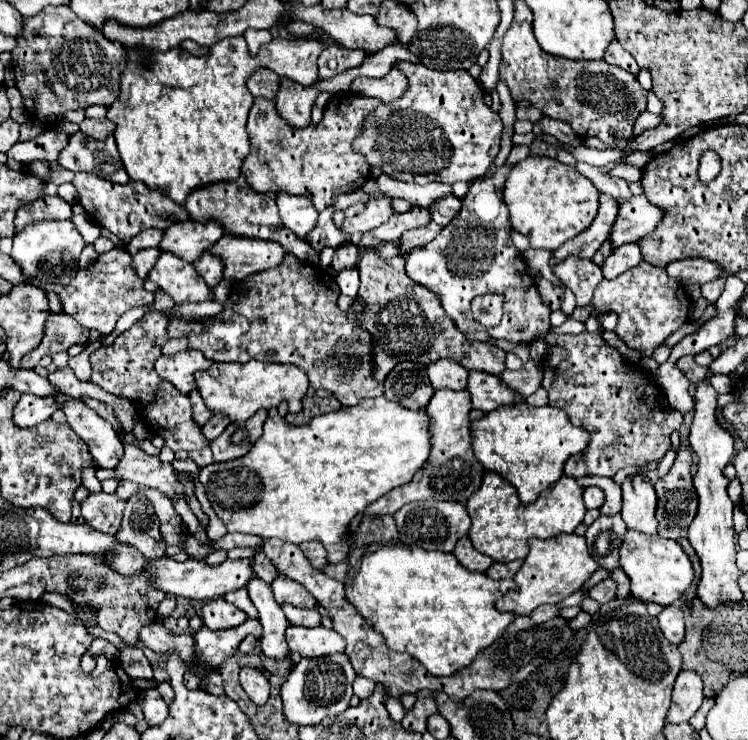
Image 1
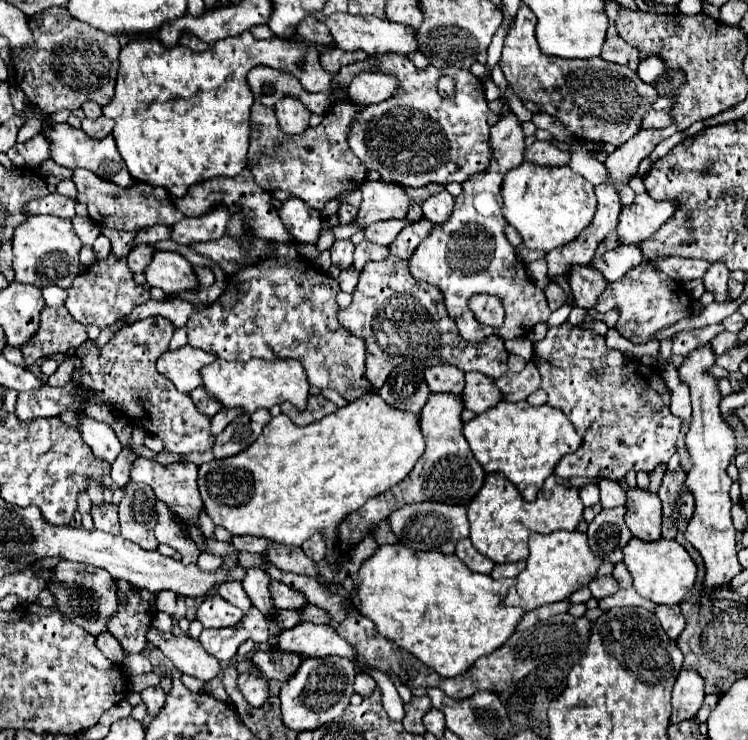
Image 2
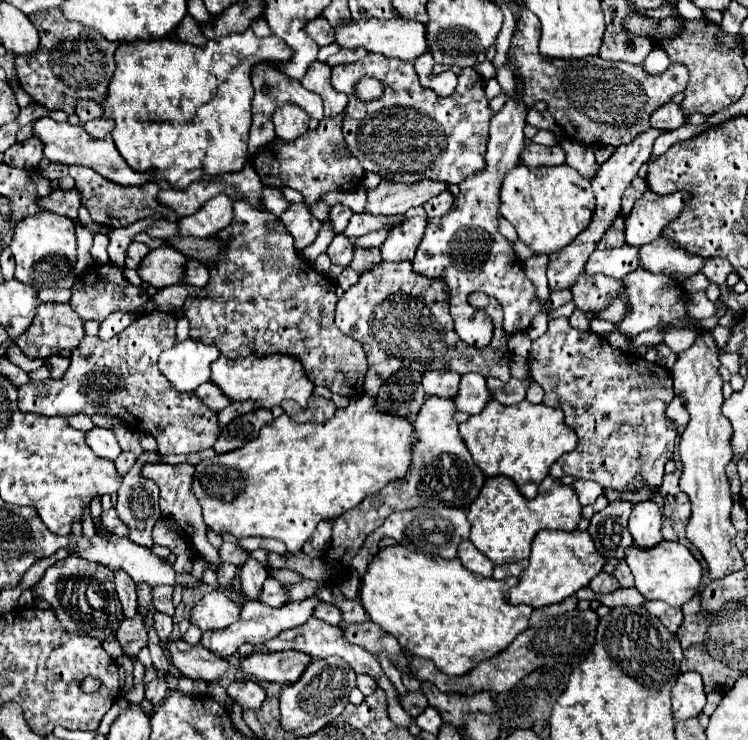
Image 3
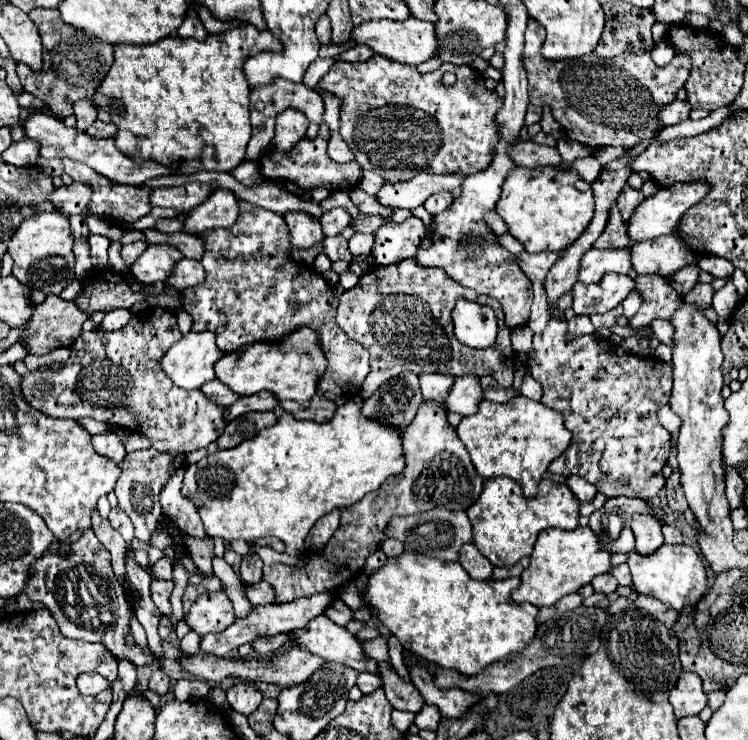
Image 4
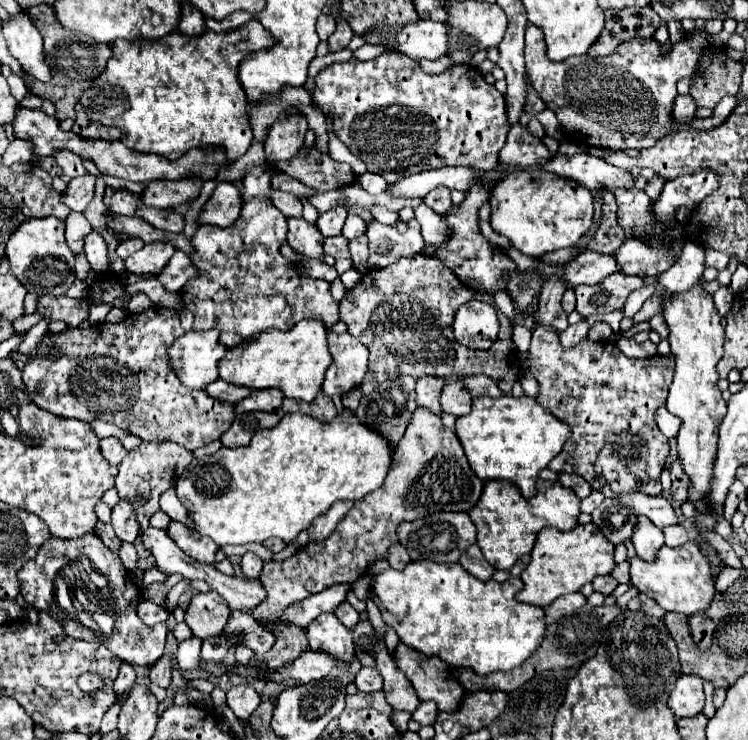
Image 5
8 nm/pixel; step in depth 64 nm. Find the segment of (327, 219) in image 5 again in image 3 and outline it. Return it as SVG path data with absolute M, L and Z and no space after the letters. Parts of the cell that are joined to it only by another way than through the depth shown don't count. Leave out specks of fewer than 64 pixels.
M338 204L338 206L332 208L330 216L332 216L332 228L334 228L336 234L340 234L340 232L348 226L352 214L354 214L354 212L352 212L348 206L342 206L342 204Z

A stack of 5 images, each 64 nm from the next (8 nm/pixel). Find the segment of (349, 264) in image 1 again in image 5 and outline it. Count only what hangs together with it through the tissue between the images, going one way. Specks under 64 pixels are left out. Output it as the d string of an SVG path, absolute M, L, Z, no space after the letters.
M344 236L326 238L326 240L324 240L324 254L332 256L332 258L350 258L348 240L346 240Z

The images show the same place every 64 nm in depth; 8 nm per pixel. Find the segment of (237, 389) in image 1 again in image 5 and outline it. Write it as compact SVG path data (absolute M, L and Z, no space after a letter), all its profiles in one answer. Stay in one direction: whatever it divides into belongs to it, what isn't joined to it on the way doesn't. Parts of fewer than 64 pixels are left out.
M300 320L294 328L286 332L260 332L234 348L230 348L224 358L218 362L220 378L250 390L278 388L286 398L296 398L310 402L322 386L324 372L332 364L328 352L326 328L316 320Z

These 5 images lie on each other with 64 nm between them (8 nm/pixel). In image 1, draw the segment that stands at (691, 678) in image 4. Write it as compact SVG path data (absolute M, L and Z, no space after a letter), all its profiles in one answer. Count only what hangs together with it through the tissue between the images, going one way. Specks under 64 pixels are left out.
M682 670L674 684L672 706L668 710L668 722L674 722L674 724L688 722L698 712L702 700L704 700L702 678L696 672Z

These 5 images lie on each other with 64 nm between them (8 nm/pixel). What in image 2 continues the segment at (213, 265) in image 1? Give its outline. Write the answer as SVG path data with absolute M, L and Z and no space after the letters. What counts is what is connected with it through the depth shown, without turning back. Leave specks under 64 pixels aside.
M194 266L194 272L196 272L196 276L198 276L198 280L200 280L202 286L212 286L214 284L214 272L210 268L206 268L206 266Z

